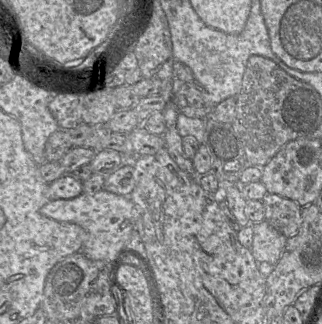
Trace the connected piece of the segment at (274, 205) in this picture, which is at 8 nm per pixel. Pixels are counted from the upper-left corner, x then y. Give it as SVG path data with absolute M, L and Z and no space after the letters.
M268 192L261 201L269 224L286 238L297 233L302 222L302 208L296 202Z

